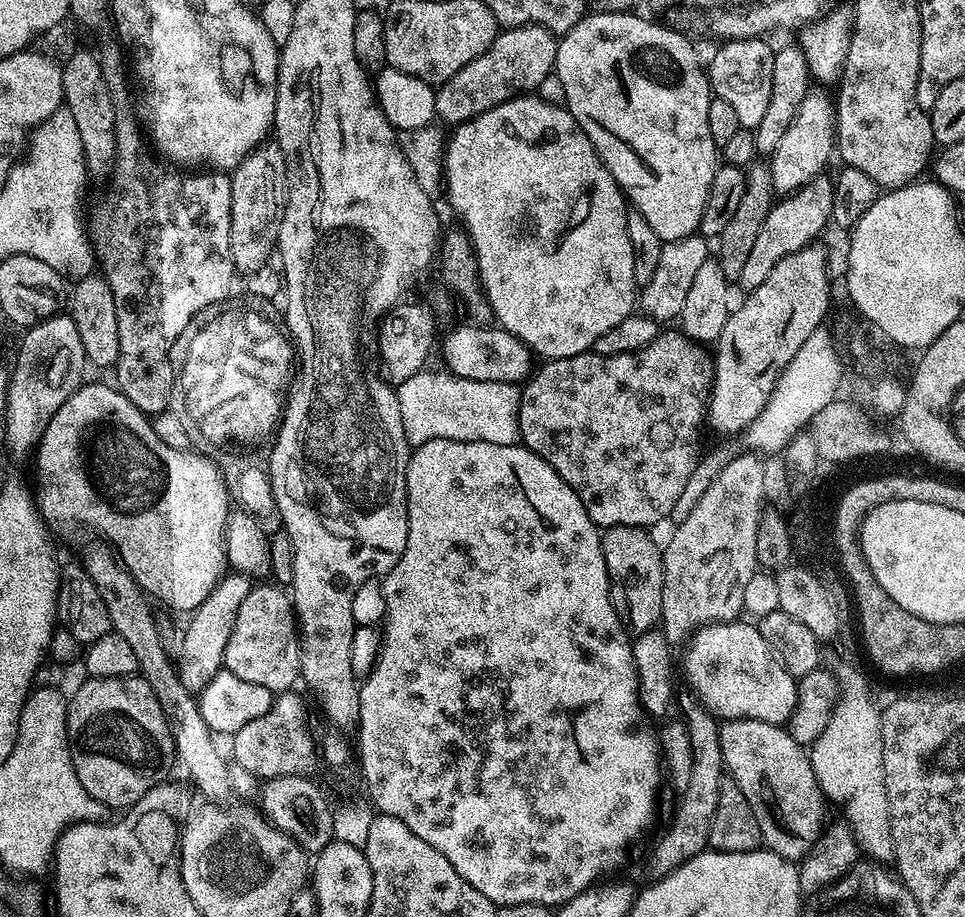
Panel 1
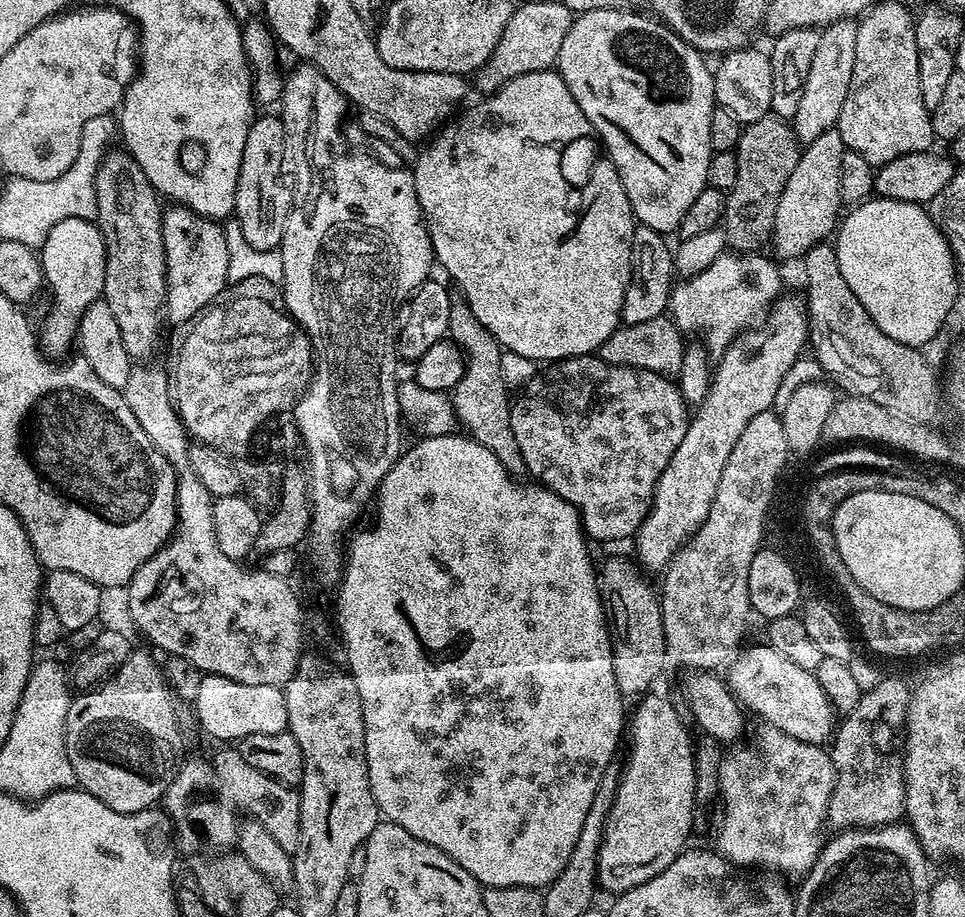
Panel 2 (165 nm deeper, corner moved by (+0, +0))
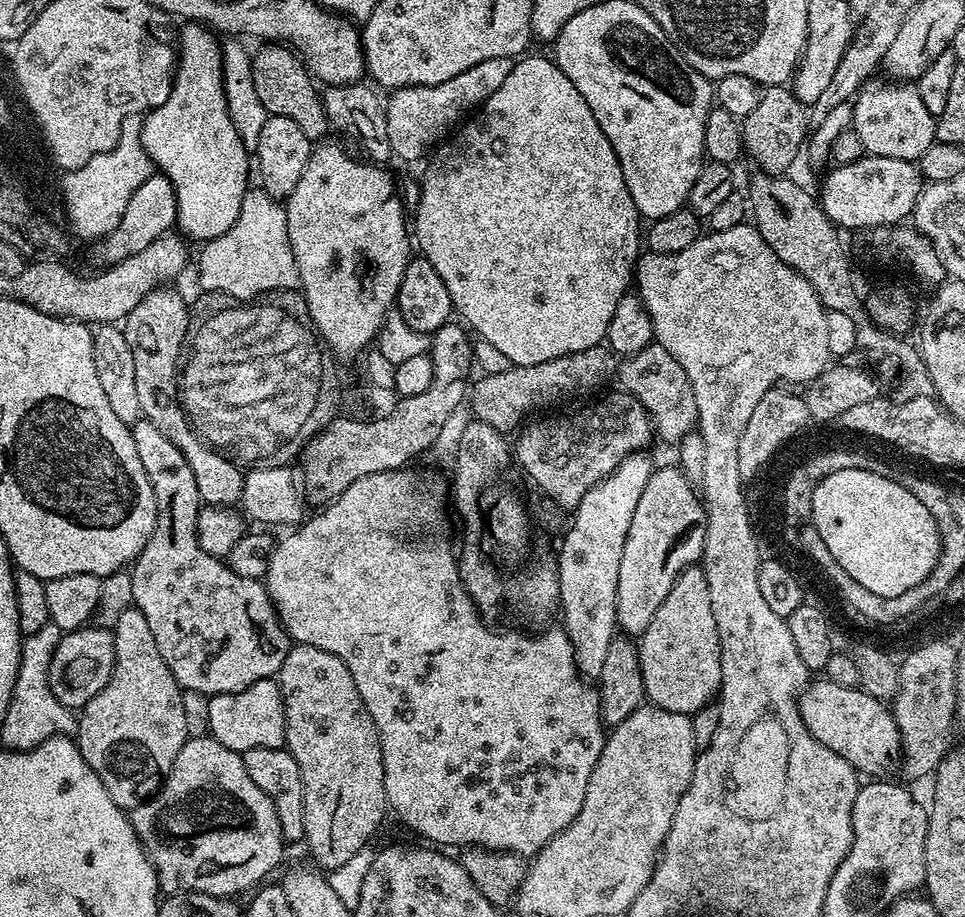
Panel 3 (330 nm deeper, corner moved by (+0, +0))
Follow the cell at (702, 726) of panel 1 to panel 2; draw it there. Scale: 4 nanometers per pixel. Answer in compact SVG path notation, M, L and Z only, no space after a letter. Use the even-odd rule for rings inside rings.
M769 410L750 418L750 426L742 430L738 442L734 442L734 450L730 450L730 458L726 458L726 470L722 470L722 478L718 482L710 514L700 523L700 529L668 563L663 573L664 589L659 589L658 599L664 615L666 664L669 669L716 670L719 669L720 663L723 665L741 647L740 639L748 628L748 616L750 617L749 561L754 557L757 540L762 538L764 515L774 501L772 479L784 459L782 429L784 421L775 411Z

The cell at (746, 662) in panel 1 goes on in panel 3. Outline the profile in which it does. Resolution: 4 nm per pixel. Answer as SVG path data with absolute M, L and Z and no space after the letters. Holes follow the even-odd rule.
M820 678L820 681L809 683L808 687L800 693L800 718L814 734L822 746L834 750L850 766L855 768L857 773L868 778L880 778L892 767L897 767L901 759L900 731L896 720L892 716L891 707L878 697L872 697L864 692L863 688L847 688L830 682L827 678Z

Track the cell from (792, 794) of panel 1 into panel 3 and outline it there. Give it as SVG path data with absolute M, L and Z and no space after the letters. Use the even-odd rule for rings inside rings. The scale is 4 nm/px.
M693 566L680 573L670 594L666 594L666 602L662 602L658 610L654 610L654 618L650 618L650 626L646 626L644 633L638 637L638 647L642 686L649 705L669 708L672 712L691 714L702 710L702 706L713 703L717 699L722 682L720 639L718 638L718 626L714 622L712 596L708 592L708 579L703 567Z

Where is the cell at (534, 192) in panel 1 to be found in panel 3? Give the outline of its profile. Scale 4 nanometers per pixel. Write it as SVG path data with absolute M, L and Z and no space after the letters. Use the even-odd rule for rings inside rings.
M532 55L517 59L506 82L502 82L502 86L498 86L498 90L490 94L486 103L480 105L475 115L455 135L445 139L431 153L427 161L428 169L424 172L424 182L419 185L419 201L414 208L415 243L416 240L420 243L419 251L428 259L430 266L438 270L442 282L446 282L446 290L450 290L452 307L459 319L479 339L502 350L512 366L534 366L538 362L550 362L554 358L590 350L595 344L604 344L610 318L614 318L618 302L629 295L636 261L642 255L642 217L634 206L634 198L630 198L630 190L626 190L626 178L622 178L622 166L614 154L614 146L610 146L606 134L602 134L602 126L598 126L590 106L586 106L586 98L582 98L582 94L578 94L578 89L574 87L574 82L570 82L570 78L562 74L555 59L548 57L547 60L544 56Z

